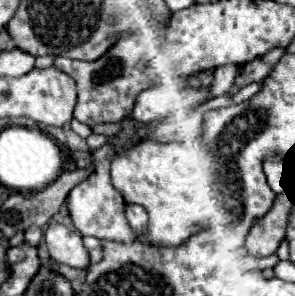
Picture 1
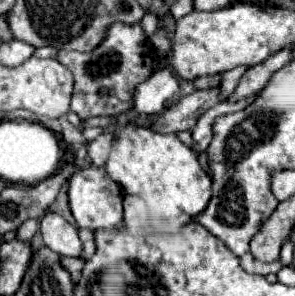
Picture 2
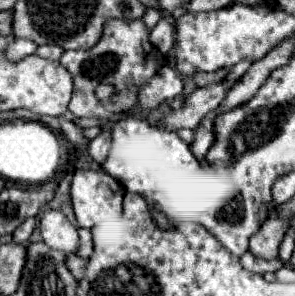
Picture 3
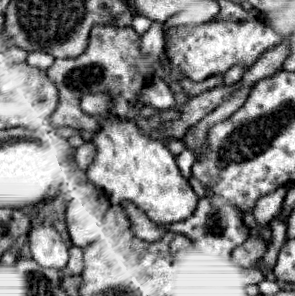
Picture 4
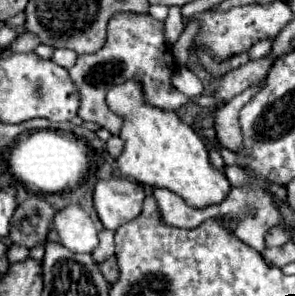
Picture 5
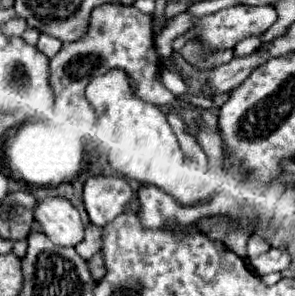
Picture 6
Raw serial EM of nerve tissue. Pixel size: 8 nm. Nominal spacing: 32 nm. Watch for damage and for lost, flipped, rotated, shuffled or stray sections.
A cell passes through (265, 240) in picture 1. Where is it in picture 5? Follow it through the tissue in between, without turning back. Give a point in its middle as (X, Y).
(276, 237)

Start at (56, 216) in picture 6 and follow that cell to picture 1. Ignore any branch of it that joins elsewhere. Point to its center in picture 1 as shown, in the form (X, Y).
(64, 246)

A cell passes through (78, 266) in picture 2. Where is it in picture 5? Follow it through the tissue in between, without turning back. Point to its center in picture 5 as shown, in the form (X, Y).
(110, 267)

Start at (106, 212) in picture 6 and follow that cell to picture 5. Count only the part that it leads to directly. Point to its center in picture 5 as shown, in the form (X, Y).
(118, 201)

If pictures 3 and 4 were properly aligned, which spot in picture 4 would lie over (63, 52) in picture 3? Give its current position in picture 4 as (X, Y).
(51, 62)

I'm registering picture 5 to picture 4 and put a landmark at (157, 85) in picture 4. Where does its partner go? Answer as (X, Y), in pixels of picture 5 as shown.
(180, 73)

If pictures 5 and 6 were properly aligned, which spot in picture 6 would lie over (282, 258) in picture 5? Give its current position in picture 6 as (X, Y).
(265, 267)

